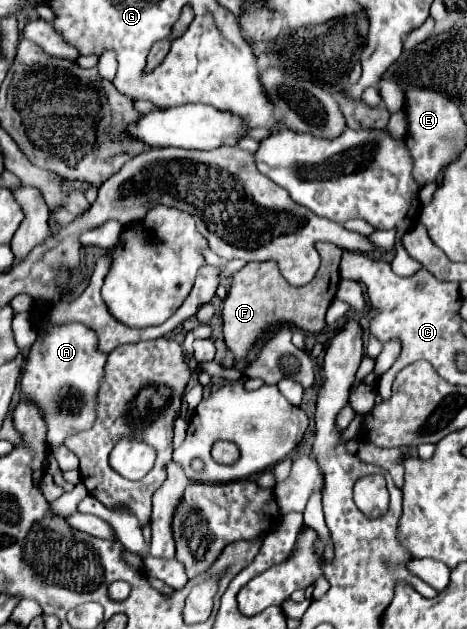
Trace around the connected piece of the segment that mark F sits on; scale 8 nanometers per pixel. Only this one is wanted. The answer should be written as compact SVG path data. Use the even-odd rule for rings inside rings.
M316 243L316 251L320 253L320 269L308 287L292 287L284 281L278 271L276 261L264 263L246 263L234 277L228 291L228 297L222 307L222 333L226 347L242 359L246 351L256 343L256 337L276 323L294 323L296 327L308 333L320 333L324 329L324 313L334 299L338 285L338 263L342 251L332 243Z

